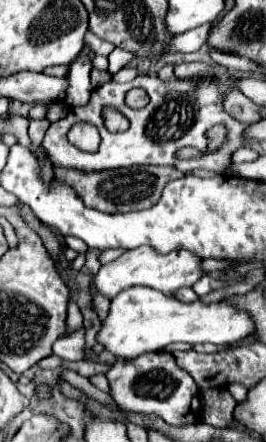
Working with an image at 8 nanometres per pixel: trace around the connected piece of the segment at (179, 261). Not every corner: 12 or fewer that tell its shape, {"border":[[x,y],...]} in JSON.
{"border":[[142,246],[102,264],[92,286],[112,300],[130,286],[166,296],[202,276],[188,250]]}

